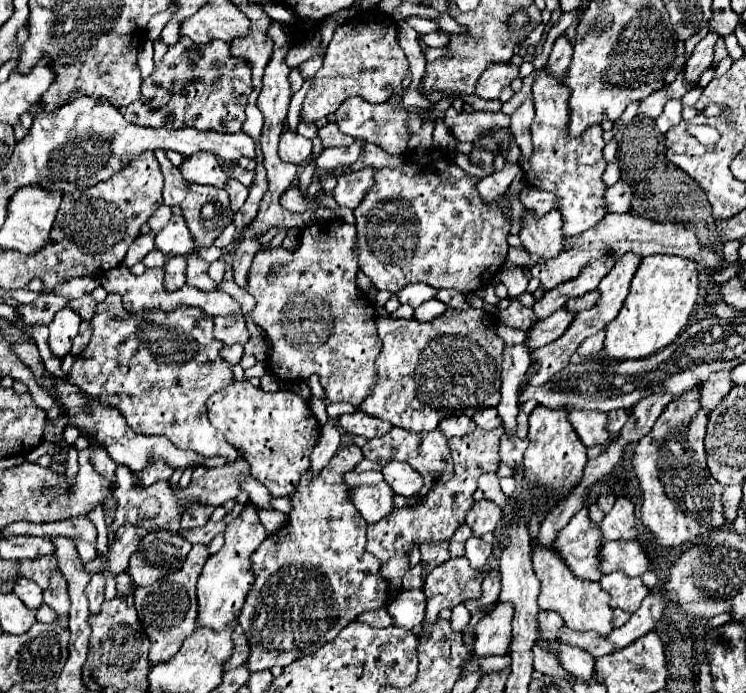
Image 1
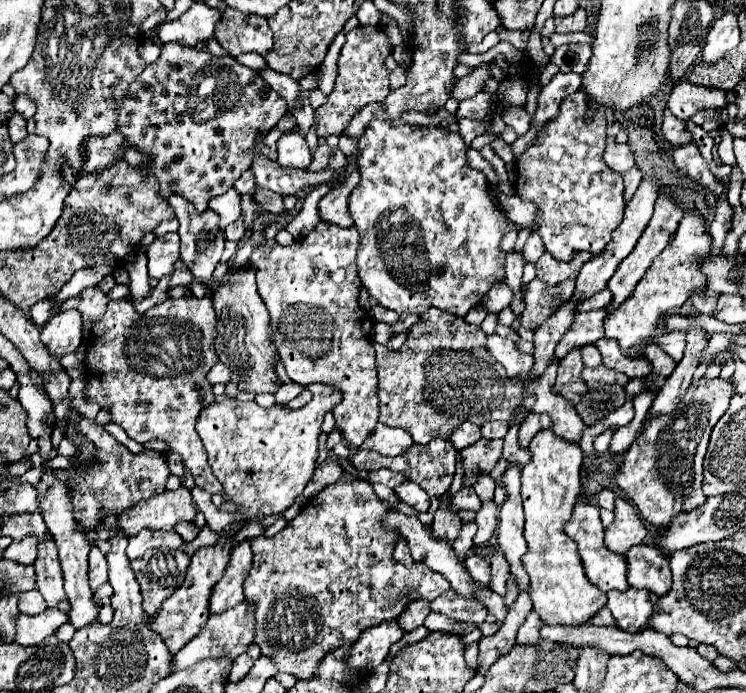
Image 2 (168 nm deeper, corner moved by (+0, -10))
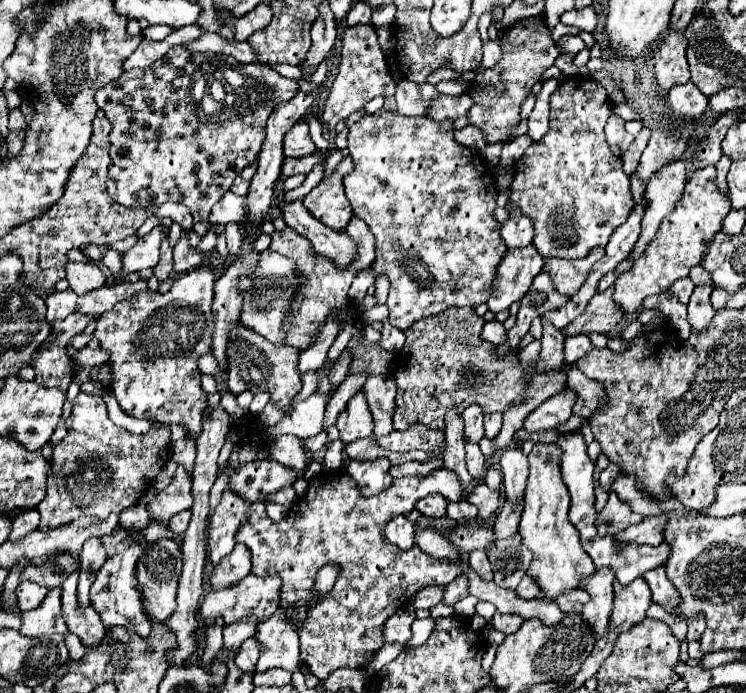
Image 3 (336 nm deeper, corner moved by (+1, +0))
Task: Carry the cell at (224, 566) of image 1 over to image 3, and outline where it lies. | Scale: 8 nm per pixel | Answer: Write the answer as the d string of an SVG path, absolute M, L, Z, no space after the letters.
M236 545L228 557L222 559L222 563L214 569L210 583L212 589L226 589L242 581L246 575L250 575L250 553L246 545Z

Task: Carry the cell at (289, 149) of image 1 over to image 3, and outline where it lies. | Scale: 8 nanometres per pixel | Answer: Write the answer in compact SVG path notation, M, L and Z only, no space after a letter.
M306 121L296 123L284 137L284 155L286 157L306 157L316 151Z

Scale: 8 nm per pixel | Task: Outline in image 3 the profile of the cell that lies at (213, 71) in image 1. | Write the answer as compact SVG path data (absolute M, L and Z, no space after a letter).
M184 45L170 47L168 53L162 59L154 61L146 69L130 69L130 71L124 71L122 77L118 77L116 81L110 81L108 85L104 85L96 93L98 107L106 113L108 121L112 123L112 133L110 133L110 141L112 141L112 149L110 149L110 153L112 153L112 167L110 167L108 181L106 181L110 197L116 203L120 203L120 205L126 205L126 207L144 207L144 209L146 207L154 207L154 205L162 205L166 201L184 203L192 211L192 217L194 217L194 227L192 229L198 235L204 235L208 231L208 227L210 227L208 215L210 215L212 205L230 189L234 177L240 175L246 165L250 165L252 161L256 161L256 157L260 153L260 145L264 141L264 125L266 125L272 109L280 101L292 99L296 95L296 91L298 91L298 85L296 85L294 79L286 79L286 77L278 75L268 65L262 65L262 63L244 65L244 63L238 63L234 57L228 57L228 55L222 55L222 53L192 53Z

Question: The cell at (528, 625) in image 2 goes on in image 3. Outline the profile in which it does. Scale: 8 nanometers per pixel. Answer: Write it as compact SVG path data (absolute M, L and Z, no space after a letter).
M496 613L496 615L492 617L492 621L490 621L490 625L492 625L494 629L498 629L498 631L502 631L502 633L506 633L506 635L516 633L516 629L520 629L522 623L524 623L524 619L522 619L520 615L500 615L500 613Z

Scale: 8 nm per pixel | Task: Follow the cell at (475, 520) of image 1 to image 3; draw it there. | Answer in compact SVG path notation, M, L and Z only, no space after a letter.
M480 483L480 485L474 487L474 491L468 497L468 501L478 507L478 521L484 523L484 521L490 521L494 517L494 513L498 511L500 493L490 489L486 483Z

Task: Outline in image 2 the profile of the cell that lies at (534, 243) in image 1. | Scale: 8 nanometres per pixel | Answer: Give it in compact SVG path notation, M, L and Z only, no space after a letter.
M545 253L545 255L535 263L535 267L537 267L537 279L545 281L549 287L559 285L559 283L563 283L563 281L567 281L567 279L575 279L575 277L579 275L581 267L583 267L589 259L593 259L593 255L589 255L589 253L579 253L577 257L573 257L573 261L563 263L563 261L553 259L549 253Z

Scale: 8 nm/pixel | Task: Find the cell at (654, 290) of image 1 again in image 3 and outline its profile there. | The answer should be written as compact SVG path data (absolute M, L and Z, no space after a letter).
M714 165L698 169L694 177L686 183L684 195L678 201L676 209L662 221L644 257L640 257L630 271L618 275L612 299L626 317L634 317L648 295L664 293L672 287L676 279L688 277L690 267L700 265L700 261L704 259L704 253L708 251L708 241L712 241L712 237L722 229L722 221L730 213L728 195L716 189L714 179L716 179Z

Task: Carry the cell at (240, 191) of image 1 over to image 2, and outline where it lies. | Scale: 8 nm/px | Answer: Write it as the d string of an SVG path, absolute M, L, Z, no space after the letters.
M239 219L239 223L233 223L225 229L225 237L229 241L241 241L245 237L245 227L241 227L241 219Z

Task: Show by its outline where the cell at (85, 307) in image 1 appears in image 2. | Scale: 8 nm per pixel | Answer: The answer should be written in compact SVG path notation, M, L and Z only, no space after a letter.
M87 287L77 297L67 299L61 309L79 309L83 313L83 321L95 323L105 313L107 303L109 297L99 287Z

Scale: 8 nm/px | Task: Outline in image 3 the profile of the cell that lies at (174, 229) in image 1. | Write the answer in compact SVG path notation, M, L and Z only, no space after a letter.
M154 227L148 235L140 237L138 243L136 243L128 253L122 255L122 263L124 263L124 267L122 267L120 275L116 275L114 279L118 279L118 277L126 277L128 273L138 273L138 271L142 271L142 269L154 269L154 265L160 261L160 243L162 243L166 237L168 237L168 233L166 233L164 227Z

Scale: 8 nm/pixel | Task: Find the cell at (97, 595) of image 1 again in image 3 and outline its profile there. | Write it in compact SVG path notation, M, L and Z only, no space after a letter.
M130 543L130 547L120 545L118 553L114 557L108 557L104 567L98 571L96 581L92 583L92 589L90 589L90 599L92 599L92 605L100 611L102 623L106 627L126 625L126 627L138 631L142 637L146 637L150 633L150 623L146 619L146 611L142 607L142 599L136 589L136 577L134 577L136 561L142 553L142 547L144 547L142 543Z

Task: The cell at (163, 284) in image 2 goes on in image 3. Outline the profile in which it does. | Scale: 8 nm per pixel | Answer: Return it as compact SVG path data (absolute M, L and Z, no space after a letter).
M114 283L112 287L100 287L92 295L84 295L78 299L78 311L88 313L92 317L110 311L120 299L130 297L130 285Z

